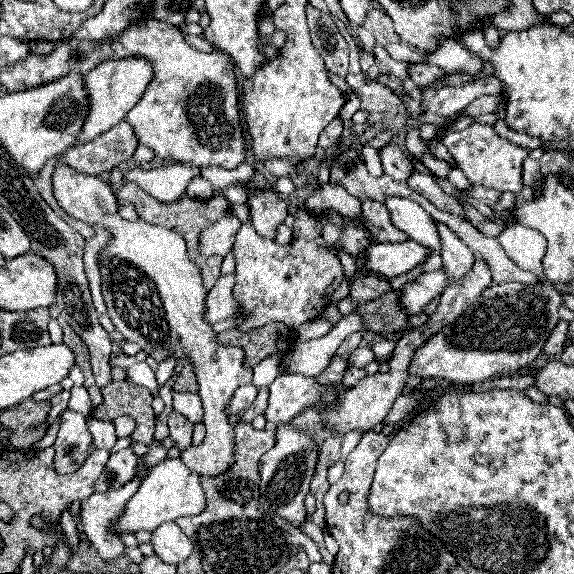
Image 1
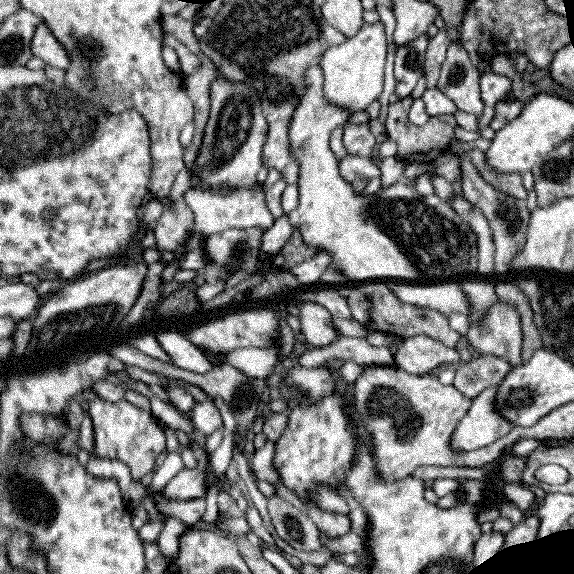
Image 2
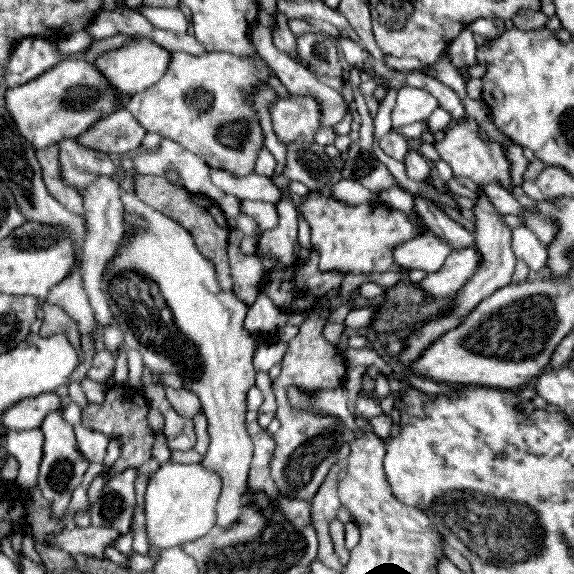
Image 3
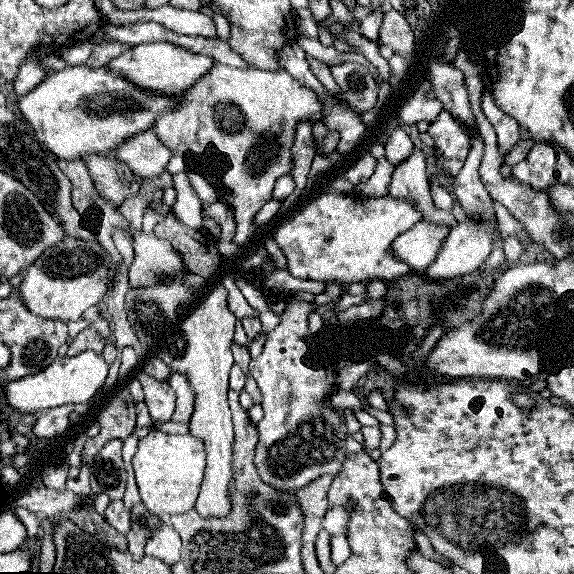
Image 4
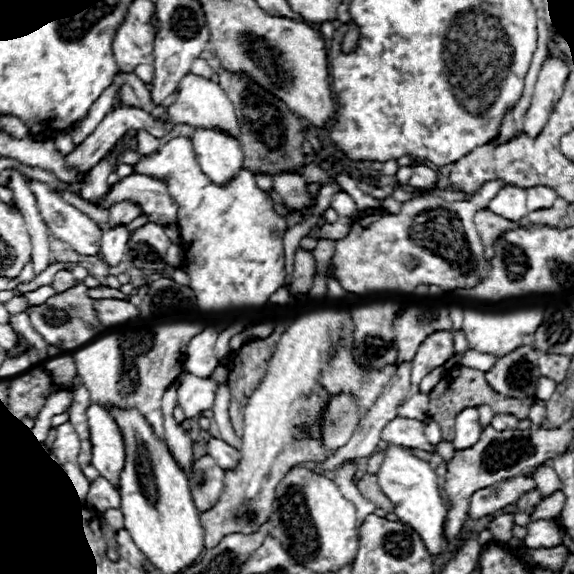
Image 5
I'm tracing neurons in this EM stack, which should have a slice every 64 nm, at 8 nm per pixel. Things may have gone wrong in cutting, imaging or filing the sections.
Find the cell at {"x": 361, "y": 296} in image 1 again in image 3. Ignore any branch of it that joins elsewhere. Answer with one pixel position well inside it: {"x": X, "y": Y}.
{"x": 368, "y": 290}

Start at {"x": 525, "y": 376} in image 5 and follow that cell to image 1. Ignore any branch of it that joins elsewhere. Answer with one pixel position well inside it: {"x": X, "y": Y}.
{"x": 122, "y": 467}

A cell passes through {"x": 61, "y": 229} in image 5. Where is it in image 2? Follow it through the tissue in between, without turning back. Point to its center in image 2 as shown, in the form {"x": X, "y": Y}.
{"x": 190, "y": 483}

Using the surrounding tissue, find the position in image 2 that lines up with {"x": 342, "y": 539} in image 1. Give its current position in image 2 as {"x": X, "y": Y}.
{"x": 160, "y": 67}

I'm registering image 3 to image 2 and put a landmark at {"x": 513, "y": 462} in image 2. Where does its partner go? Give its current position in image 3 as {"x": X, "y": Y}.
{"x": 104, "y": 18}

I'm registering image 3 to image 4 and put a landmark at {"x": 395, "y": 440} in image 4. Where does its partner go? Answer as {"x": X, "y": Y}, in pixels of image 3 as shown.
{"x": 401, "y": 433}

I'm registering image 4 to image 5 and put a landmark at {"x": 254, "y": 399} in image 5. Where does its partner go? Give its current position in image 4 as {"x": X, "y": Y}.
{"x": 174, "y": 252}

